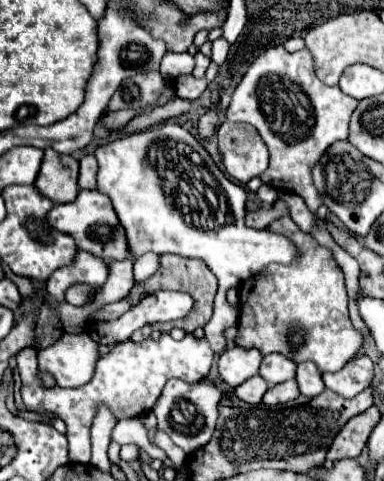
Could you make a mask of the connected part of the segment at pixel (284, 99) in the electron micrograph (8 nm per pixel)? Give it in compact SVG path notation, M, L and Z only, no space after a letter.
M275 45L269 47L265 53L261 53L249 67L249 71L245 73L245 77L241 79L239 87L233 93L233 101L227 109L227 119L235 121L235 123L249 123L253 125L263 143L269 149L269 167L267 171L259 177L263 183L279 189L279 191L289 191L299 195L307 207L317 213L317 207L323 203L319 191L313 185L313 177L311 171L313 167L319 163L321 155L335 143L335 141L345 141L349 135L349 119L351 113L357 107L357 99L345 95L341 91L341 87L327 87L323 81L319 81L319 77L315 75L315 65L313 65L313 57L307 49L303 51L295 51L289 53L285 51L283 45Z

